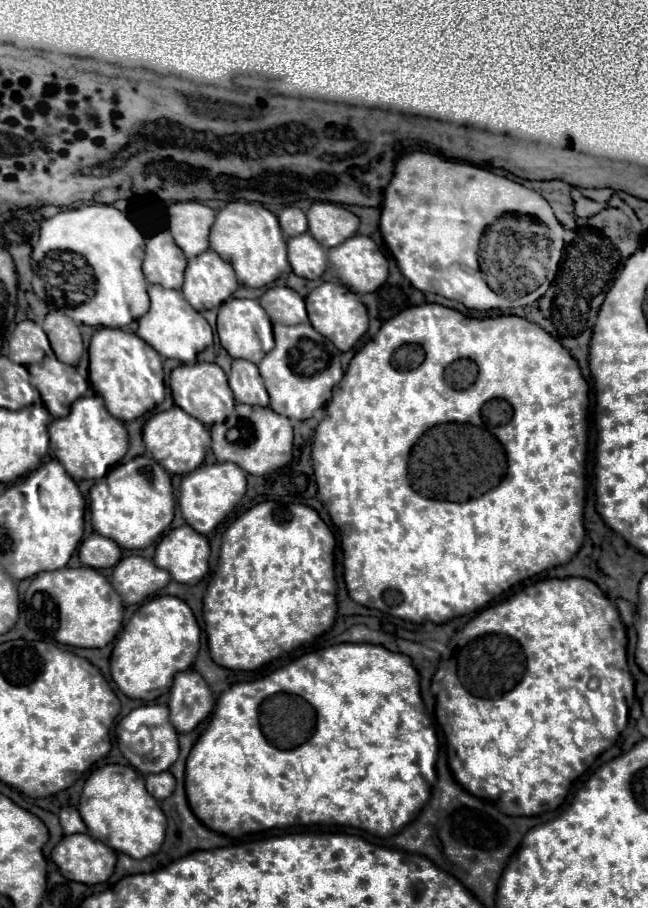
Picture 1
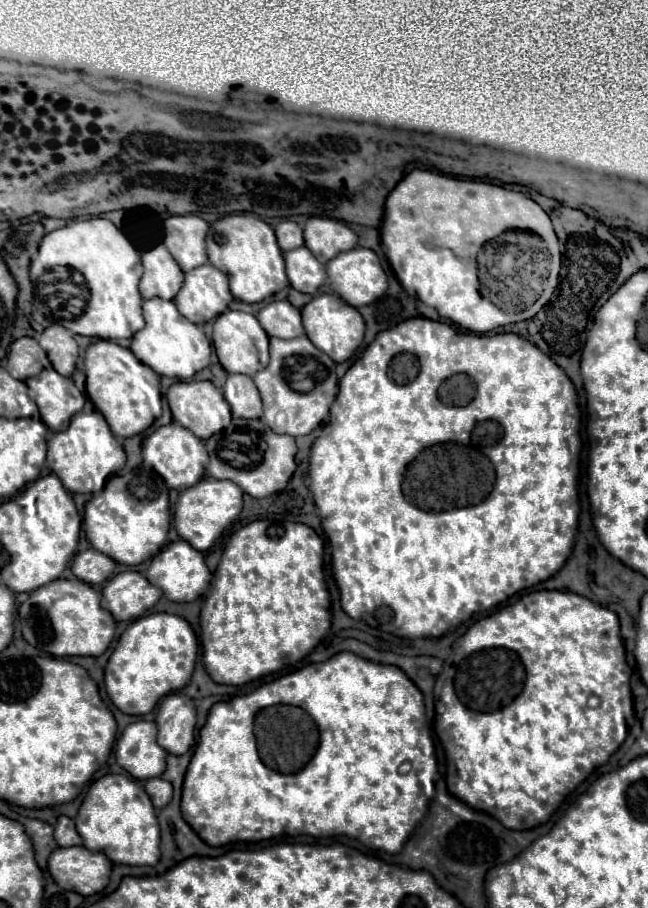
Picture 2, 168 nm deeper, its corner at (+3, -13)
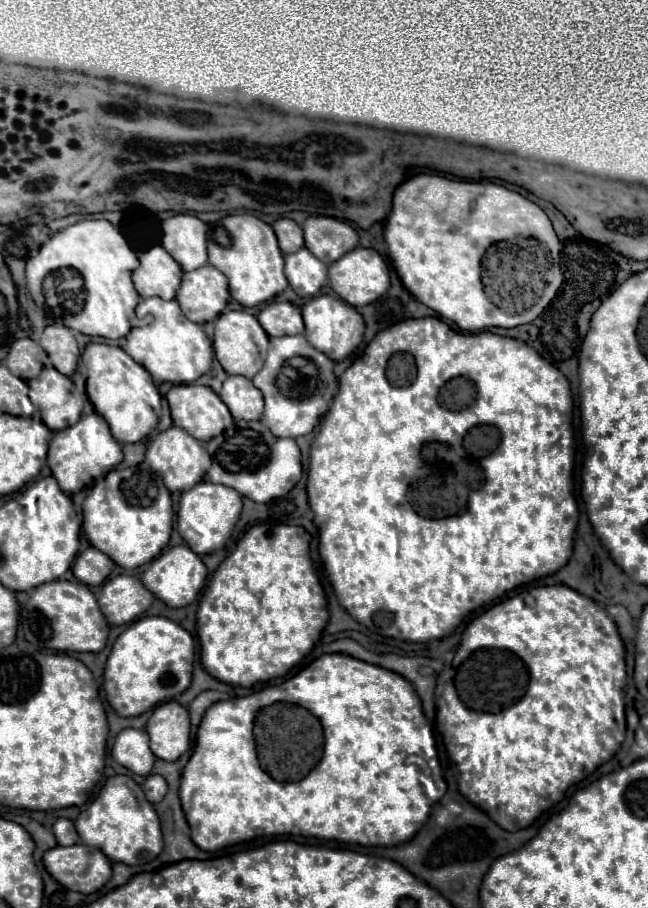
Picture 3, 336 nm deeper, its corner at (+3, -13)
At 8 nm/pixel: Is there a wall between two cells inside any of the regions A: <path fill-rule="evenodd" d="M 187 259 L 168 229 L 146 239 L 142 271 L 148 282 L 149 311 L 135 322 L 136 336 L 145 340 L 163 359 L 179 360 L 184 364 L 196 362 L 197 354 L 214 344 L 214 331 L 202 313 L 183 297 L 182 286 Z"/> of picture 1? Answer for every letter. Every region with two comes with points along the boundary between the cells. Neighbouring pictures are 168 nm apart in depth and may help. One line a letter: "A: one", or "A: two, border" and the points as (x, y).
A: two, border (148, 285), (150, 283), (159, 283), (164, 287), (181, 289)

